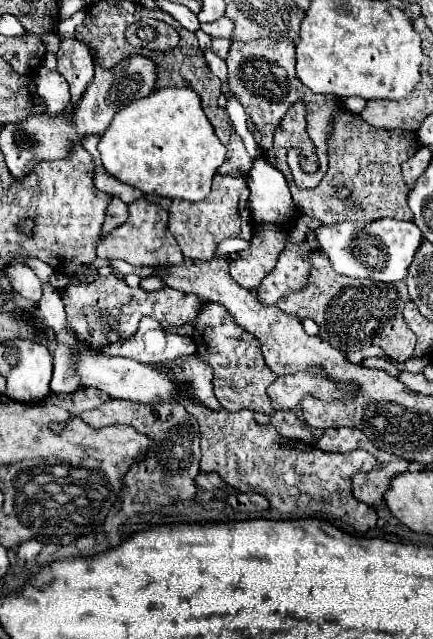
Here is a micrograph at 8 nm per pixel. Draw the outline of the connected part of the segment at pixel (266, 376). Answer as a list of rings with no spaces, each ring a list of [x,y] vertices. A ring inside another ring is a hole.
[[[207,303],[207,307],[203,307],[203,315],[195,319],[193,339],[197,353],[203,355],[203,359],[207,359],[207,363],[215,369],[215,395],[227,411],[251,409],[267,417],[275,413],[275,407],[267,395],[267,387],[275,381],[275,377],[263,359],[261,343],[255,335],[241,329],[233,317],[227,315],[227,309],[219,303]]]

